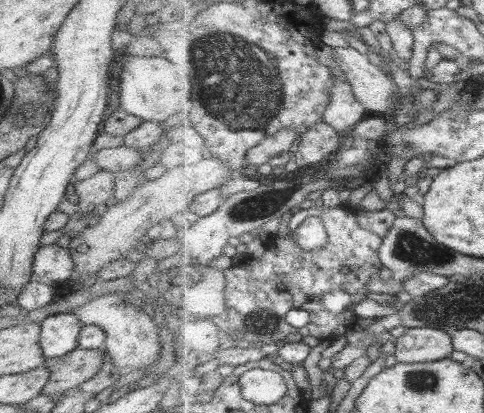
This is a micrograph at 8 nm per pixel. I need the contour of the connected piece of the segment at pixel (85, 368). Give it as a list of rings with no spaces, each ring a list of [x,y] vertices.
[[[79,346],[65,356],[47,359],[43,366],[49,368],[51,375],[41,394],[61,395],[86,380],[95,378],[105,360],[104,347],[89,350]]]

